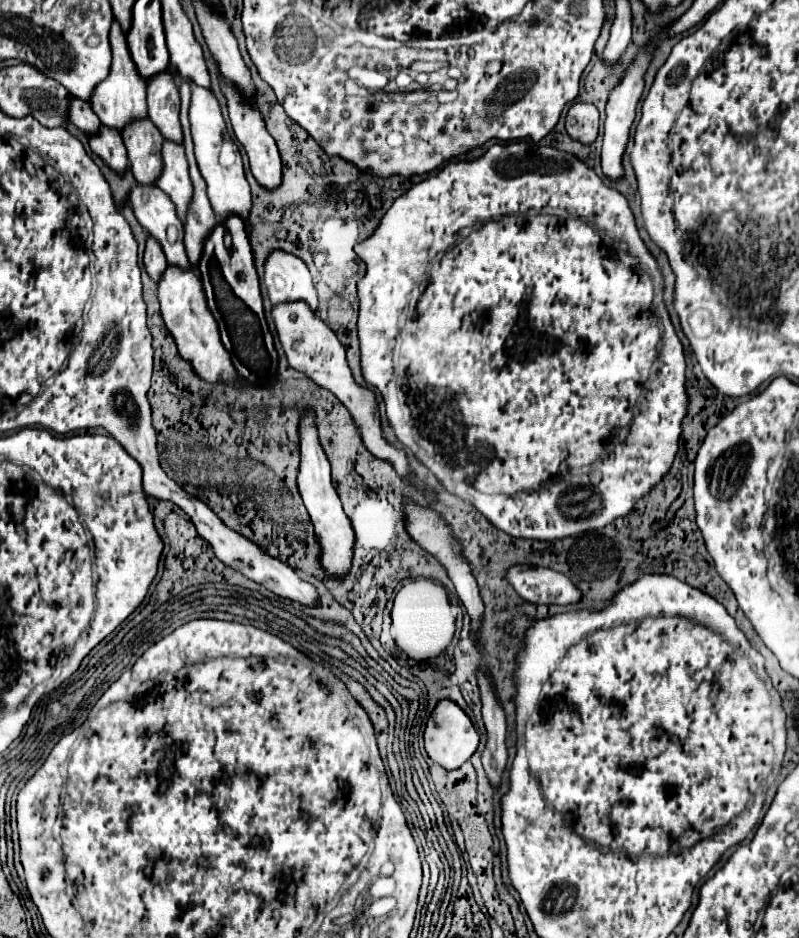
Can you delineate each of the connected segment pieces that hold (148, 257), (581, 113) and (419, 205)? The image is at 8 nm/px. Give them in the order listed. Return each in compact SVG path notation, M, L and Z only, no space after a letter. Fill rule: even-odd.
M147 238L147 248L145 248L143 264L145 264L145 270L151 276L151 280L159 282L161 280L161 272L165 272L167 260L165 260L165 254L161 252L161 246L153 238Z
M577 102L569 108L565 128L569 136L585 146L593 144L599 134L599 112L593 104Z
M515 142L515 144L509 144L509 146L501 146L501 144L495 144L495 146L491 146L491 148L489 148L489 150L487 150L487 154L485 154L485 156L481 156L481 158L477 158L477 160L471 160L471 162L451 162L451 164L447 164L447 166L445 166L445 168L443 168L443 170L441 170L441 172L439 172L439 174L437 174L437 176L431 176L431 178L427 178L427 180L423 180L423 182L419 182L419 184L415 184L415 186L413 186L413 188L411 188L411 190L409 190L409 192L407 192L407 194L403 194L403 196L399 196L399 198L397 198L397 200L395 200L395 202L393 202L393 206L391 206L391 208L389 208L389 210L387 210L387 214L385 214L385 216L383 216L383 218L381 218L381 224L379 224L379 228L377 228L377 230L375 230L375 234L373 234L373 236L371 236L371 238L367 238L367 240L363 240L363 242L361 242L361 244L357 244L357 245L356 245L356 246L355 246L355 247L354 247L354 251L355 251L355 252L357 252L357 256L359 256L359 258L361 258L361 260L363 260L363 262L365 262L365 264L367 264L367 274L365 274L365 278L363 278L363 280L359 280L359 284L357 284L357 292L359 292L359 322L357 322L357 326L359 326L359 342L361 342L361 368L363 368L363 376L365 376L365 380L367 380L367 382L369 382L369 384L373 384L373 386L375 386L375 388L377 388L377 390L379 390L379 392L381 392L381 394L383 394L383 400L385 400L385 408L387 408L387 418L389 418L389 422L391 422L391 426L393 426L393 428L395 428L395 434L397 434L397 440L399 440L399 442L401 442L401 444L403 444L403 446L405 446L405 448L407 448L407 450L409 450L409 452L413 452L413 454L415 454L415 456L417 456L417 458L419 458L419 462L421 462L421 464L423 464L423 466L427 466L427 468L429 468L429 470L431 470L431 472L433 472L433 474L435 474L435 476L437 476L437 478L439 478L439 480L441 480L441 482L443 482L443 484L445 484L445 488L447 488L447 490L449 490L449 492L453 492L453 494L457 494L457 496L461 496L461 498L467 498L467 500L469 500L469 502L473 502L473 504L475 504L475 506L477 506L477 510L481 510L481 512L483 512L483 516L487 516L487 520L491 520L491 522L493 522L493 524L495 524L495 526L497 526L497 528L499 528L499 530L503 530L503 532L507 532L507 534L511 534L511 536L515 536L515 538L531 538L531 540L555 540L555 538L565 538L565 536L573 536L573 534L577 534L577 532L585 532L585 530L595 530L595 528L603 528L603 526L605 526L605 524L611 524L611 522L613 522L613 520L615 520L615 518L619 518L619 516L627 516L627 514L629 514L629 512L631 512L631 510L633 510L633 506L635 506L635 502L637 502L637 500L639 500L639 498L643 498L643 496L645 496L645 494L647 494L647 492L649 492L649 490L651 490L651 488L653 488L653 486L655 486L655 484L657 484L657 482L659 482L659 480L661 480L661 478L663 478L663 476L665 476L665 474L667 474L667 472L669 472L669 468L671 468L671 464L673 464L673 460L675 460L675 454L677 454L677 442L679 442L679 434L681 434L681 420L683 420L683 418L685 418L685 412L687 412L687 394L685 394L685 354L683 354L683 346L681 346L681 342L679 342L679 338L677 338L677 334L675 334L675 330L673 330L673 324L671 324L671 320L669 320L669 314L667 314L667 310L665 310L665 304L663 304L663 302L657 302L657 300L653 300L653 297L654 297L654 293L655 293L655 292L654 292L654 287L661 287L661 289L662 289L662 291L663 291L663 289L664 289L664 279L663 279L663 277L662 277L662 274L661 274L661 271L660 271L660 268L659 268L659 265L658 265L658 262L657 262L657 261L656 261L656 259L655 259L655 257L654 257L654 256L653 256L653 255L652 255L652 254L651 254L651 253L650 253L650 252L649 252L649 250L648 250L648 249L647 249L647 248L645 248L645 246L643 246L643 240L642 240L642 239L641 239L641 237L640 237L640 235L639 235L639 232L638 232L638 229L637 229L637 226L636 226L636 223L635 223L635 219L634 219L634 215L633 215L633 212L631 212L631 208L629 208L629 204L627 204L627 200L625 200L625 198L623 198L623 196L621 196L621 194L619 194L619 192L617 192L617 190L613 190L613 188L609 188L609 186L605 186L605 184L603 184L603 182L601 182L601 180L599 180L599 176L597 176L597 174L595 174L595 172L593 172L593 170L591 170L591 168L587 168L587 166L585 166L585 164L583 164L583 162L581 162L581 160L579 160L579 158L573 158L573 156L567 156L567 154L565 154L565 152L559 152L559 150L555 150L555 148L549 148L549 146L527 146L527 144L525 144L525 142ZM473 224L485 224L485 226L483 226L483 228L481 228L481 230L473 230L473 232L471 232L471 234L469 234L469 236L467 236L467 238L463 238L463 240L461 240L461 242L459 242L459 244L456 244L456 241L457 241L457 237L458 237L458 232L459 232L459 231L460 231L460 230L463 230L463 228L473 228ZM651 300L653 300L653 302L655 302L655 304L657 304L657 318L659 318L659 320L661 320L661 328L663 328L663 336L661 336L661 330L659 330L659 328L657 328L657 322L659 322L659 320L657 320L657 318L655 318L655 316L653 316L653 312L651 312ZM655 358L659 358L659 360L661 360L661 362L663 362L663 366L661 366L661 370L659 370L659 374L657 374L657 376L655 376L655 378L652 378L652 376L651 376L651 382L649 382L649 388L647 388L647 396L645 396L645 398L643 398L643 400L641 400L641 404L637 404L637 400L639 400L639 396L641 396L641 392L643 392L643 390L641 390L641 384L643 384L643 380L647 380L647 376L649 376L649 370L651 370L651 364L653 364L653 362L655 362ZM579 468L585 468L585 474L587 474L587 478L585 478L585 484L579 484L579 486L575 486L575 490L565 490L565 488L563 488L563 480L567 480L567 476L575 476L575 472L577 472L577 470L579 470ZM589 472L595 472L595 478L589 478ZM481 494L507 494L507 496L513 496L513 498L481 498Z

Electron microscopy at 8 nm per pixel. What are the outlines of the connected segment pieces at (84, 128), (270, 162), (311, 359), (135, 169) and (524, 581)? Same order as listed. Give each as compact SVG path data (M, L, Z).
M71 98L69 120L71 120L81 132L85 132L85 136L97 136L97 130L101 128L101 122L97 120L97 114L89 108L89 104L85 104L85 102L79 100L79 98Z
M223 84L223 94L225 94L227 104L229 104L229 118L231 118L231 126L233 126L235 138L243 144L243 148L247 152L249 166L251 166L251 172L253 172L255 180L263 188L267 188L267 190L279 188L281 186L281 158L279 158L279 150L277 150L275 140L267 132L265 122L263 122L259 110L253 104L245 102L245 98L241 98L241 94L237 96L237 90L231 88L229 84Z
M295 302L295 304L279 304L273 308L273 320L277 326L277 334L279 340L283 344L283 350L289 358L291 368L307 374L317 386L329 390L331 394L337 396L337 400L341 404L345 404L345 408L351 412L351 418L361 434L361 442L363 446L379 460L389 462L395 472L399 474L401 480L409 480L413 478L413 470L409 468L409 460L407 454L395 446L391 446L385 438L383 438L383 430L381 430L381 416L379 416L379 404L377 398L373 394L373 390L359 386L353 380L351 368L347 364L347 356L345 356L345 348L343 344L337 340L335 332L323 322L319 320L307 304L303 302Z
M137 120L123 132L131 172L141 186L155 186L157 172L161 172L161 144L163 138L151 120Z
M513 566L507 572L507 580L527 602L533 604L577 604L581 590L567 580L565 574L549 568Z

